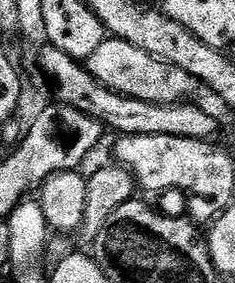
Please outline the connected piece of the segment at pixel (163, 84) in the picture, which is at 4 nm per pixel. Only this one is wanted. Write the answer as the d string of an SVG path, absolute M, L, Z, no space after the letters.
M108 36L89 55L85 62L88 71L95 76L106 89L120 93L123 97L141 99L158 105L178 105L186 102L187 97L197 88L195 78L190 77L181 67L163 61L159 57L149 55L149 51L141 51L141 47L133 47L133 43L123 41L120 37Z

